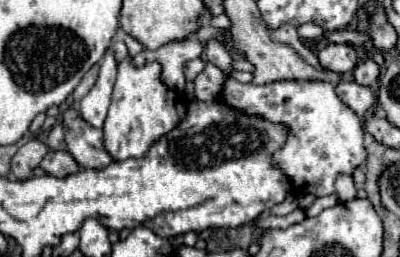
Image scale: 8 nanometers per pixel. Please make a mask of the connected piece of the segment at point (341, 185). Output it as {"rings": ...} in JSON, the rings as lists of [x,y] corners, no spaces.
{"rings":[[[338,177],[338,181],[336,181],[336,195],[338,195],[340,203],[352,201],[356,197],[356,187],[354,187],[352,177]]]}

